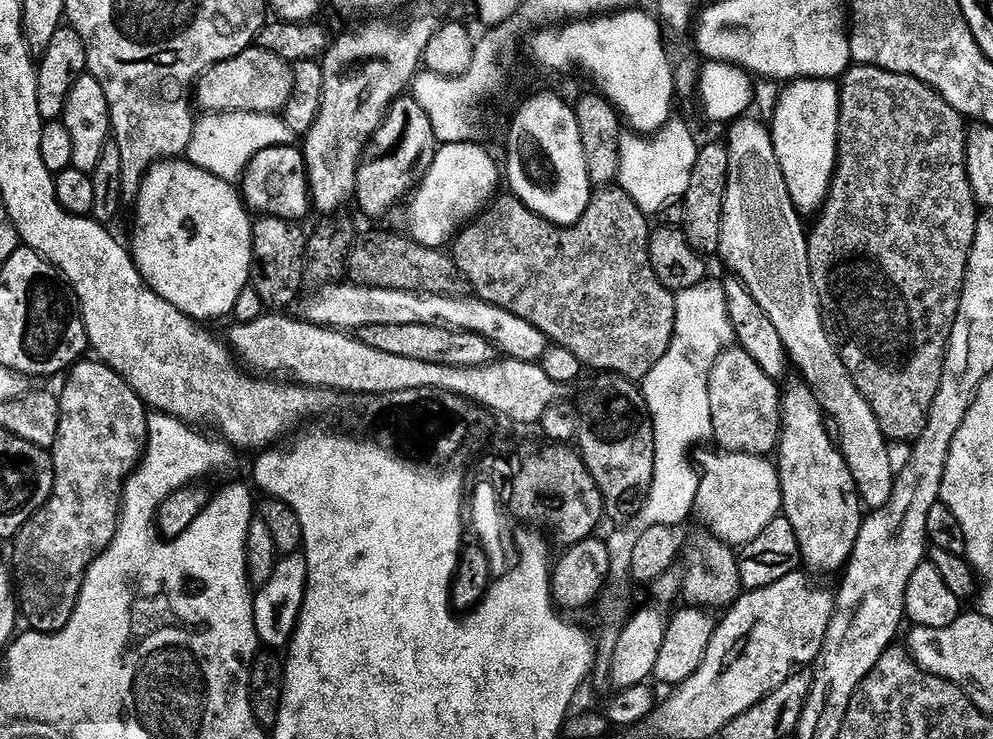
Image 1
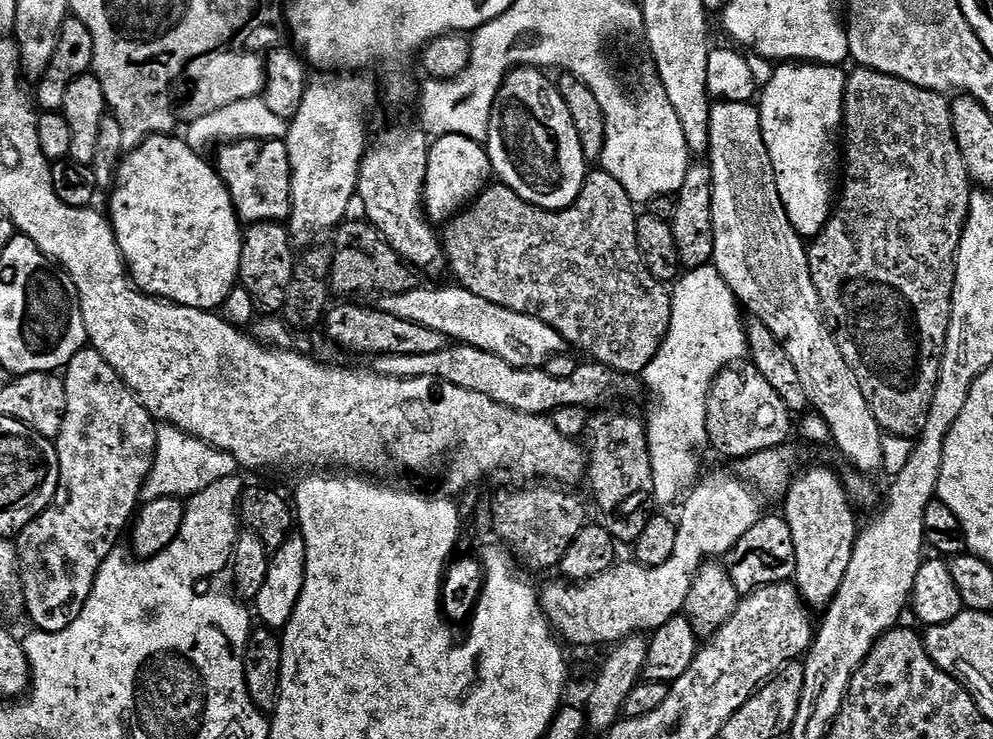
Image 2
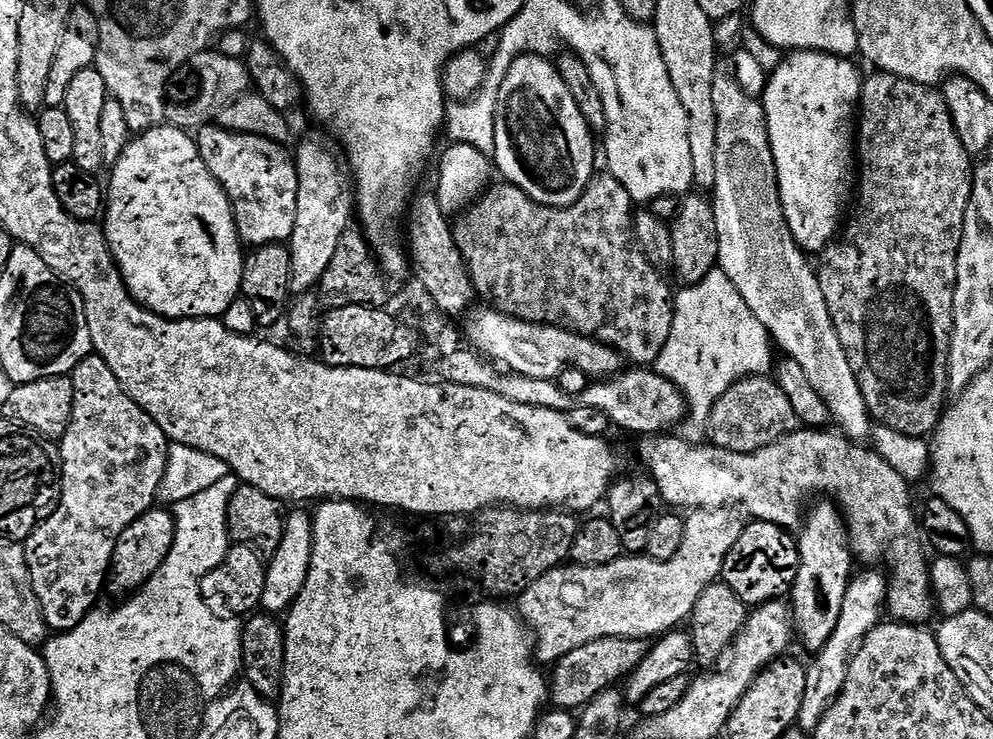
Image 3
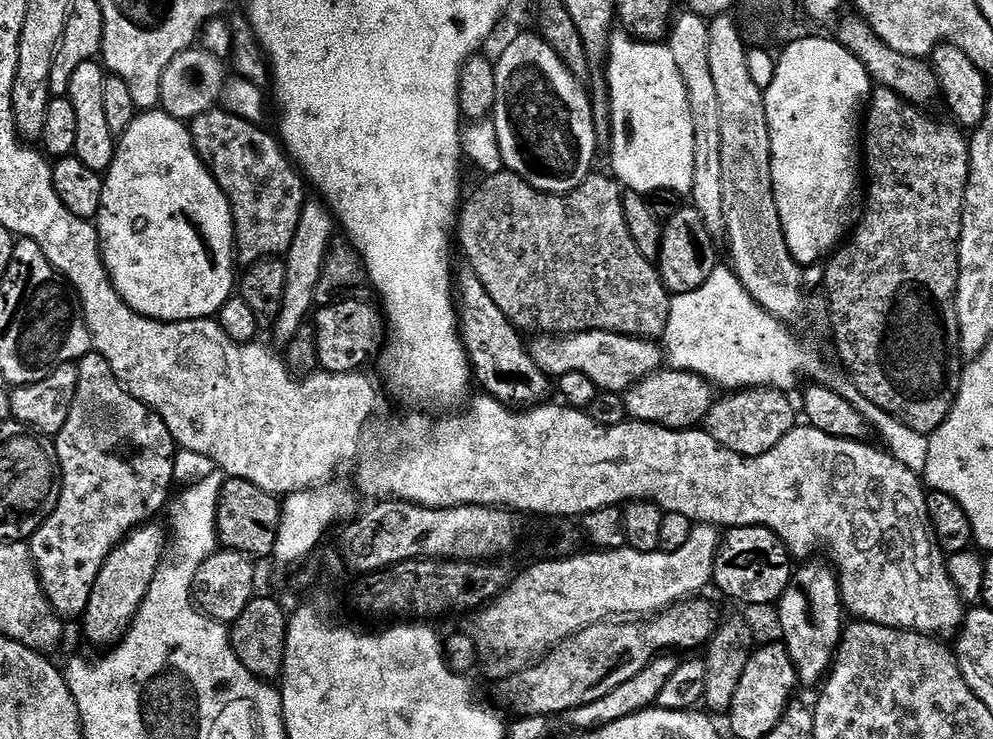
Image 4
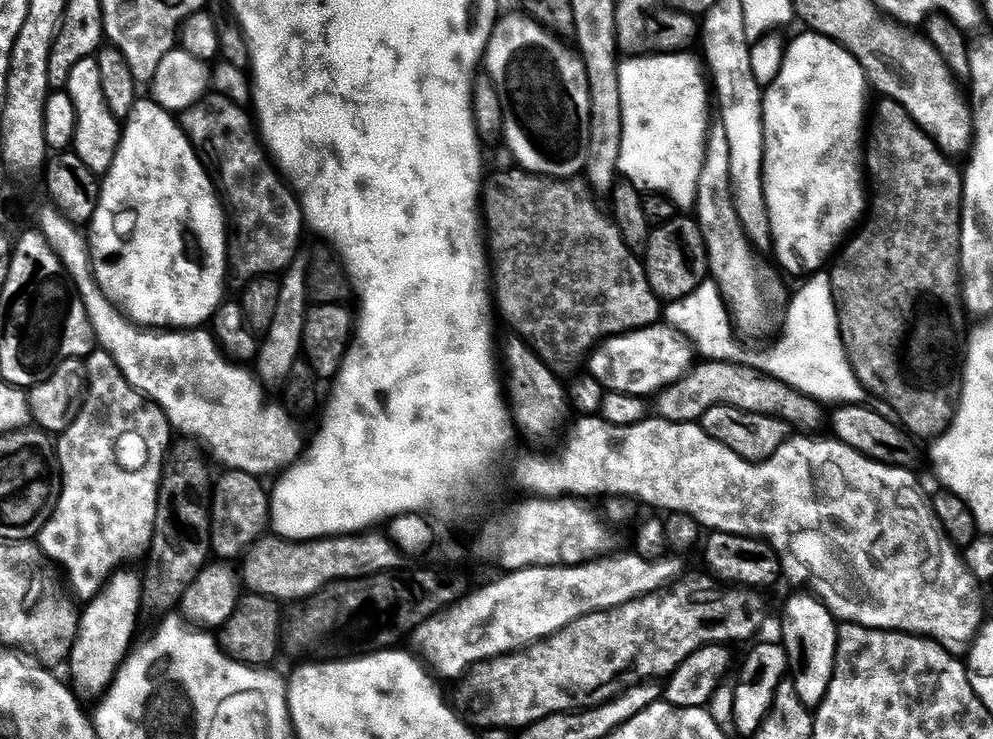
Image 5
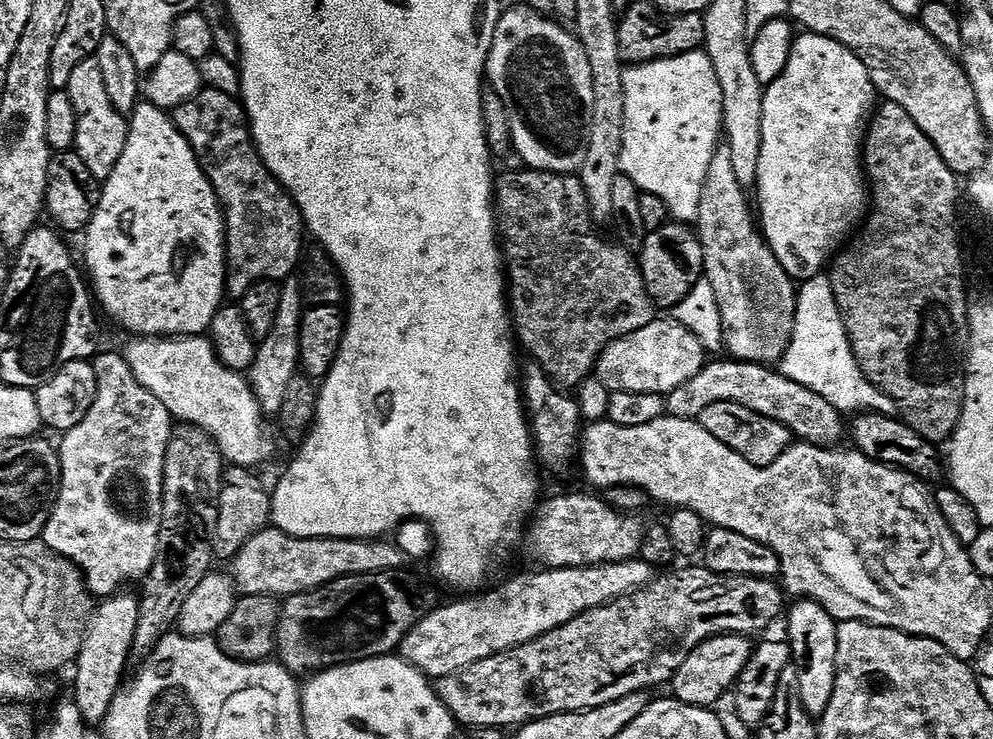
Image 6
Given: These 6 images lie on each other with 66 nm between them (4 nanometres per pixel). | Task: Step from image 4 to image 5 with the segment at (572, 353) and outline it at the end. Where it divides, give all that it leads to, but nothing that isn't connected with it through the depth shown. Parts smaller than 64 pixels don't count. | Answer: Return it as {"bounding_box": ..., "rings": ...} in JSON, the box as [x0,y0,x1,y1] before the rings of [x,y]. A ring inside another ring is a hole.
{"bounding_box":[587,322,693,398],"rings":[[[664,322],[637,327],[635,332],[610,336],[592,348],[587,357],[587,371],[609,392],[621,392],[641,398],[655,397],[661,388],[672,384],[693,367],[693,349],[675,328]]]}

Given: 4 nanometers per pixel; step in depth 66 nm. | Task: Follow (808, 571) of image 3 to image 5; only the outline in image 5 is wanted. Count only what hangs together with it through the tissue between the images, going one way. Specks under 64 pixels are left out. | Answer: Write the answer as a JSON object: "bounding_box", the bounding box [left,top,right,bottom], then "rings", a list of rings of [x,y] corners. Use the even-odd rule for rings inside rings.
{"bounding_box":[782,590,838,709],"rings":[[[808,590],[796,591],[800,592],[794,593],[784,604],[784,637],[782,637],[782,643],[788,655],[790,680],[791,683],[796,685],[798,698],[802,698],[802,702],[807,708],[815,709],[823,702],[824,695],[828,692],[828,687],[832,681],[832,675],[834,674],[838,621],[820,596]]]}

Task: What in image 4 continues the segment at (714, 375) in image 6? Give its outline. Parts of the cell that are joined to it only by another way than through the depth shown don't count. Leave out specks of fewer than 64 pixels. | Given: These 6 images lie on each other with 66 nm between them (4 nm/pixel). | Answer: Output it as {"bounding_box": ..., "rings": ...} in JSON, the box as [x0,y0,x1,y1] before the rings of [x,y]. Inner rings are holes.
{"bounding_box":[623,366,718,430],"rings":[[[671,366],[661,367],[659,372],[652,372],[646,378],[642,378],[623,393],[623,397],[624,411],[632,420],[677,430],[695,429],[699,425],[696,423],[699,420],[701,423],[707,417],[718,399],[710,381],[703,380],[696,372],[680,372]]]}

